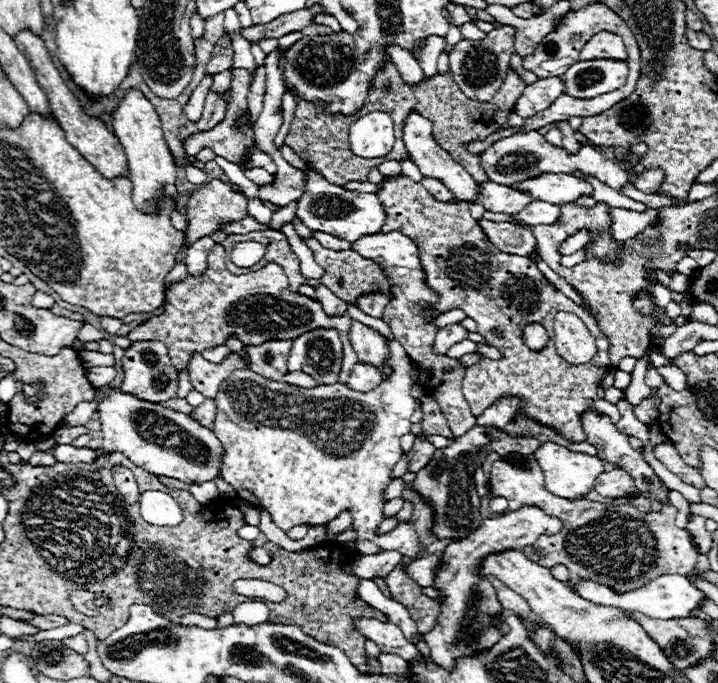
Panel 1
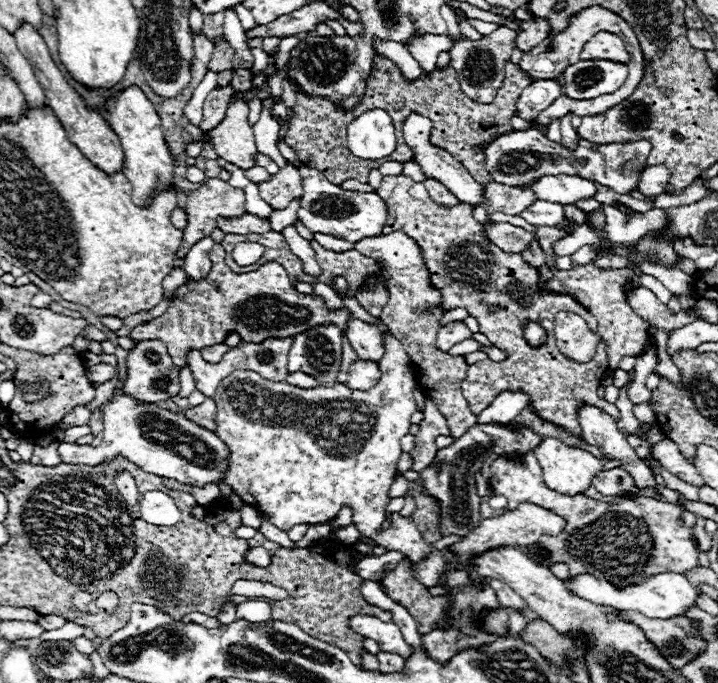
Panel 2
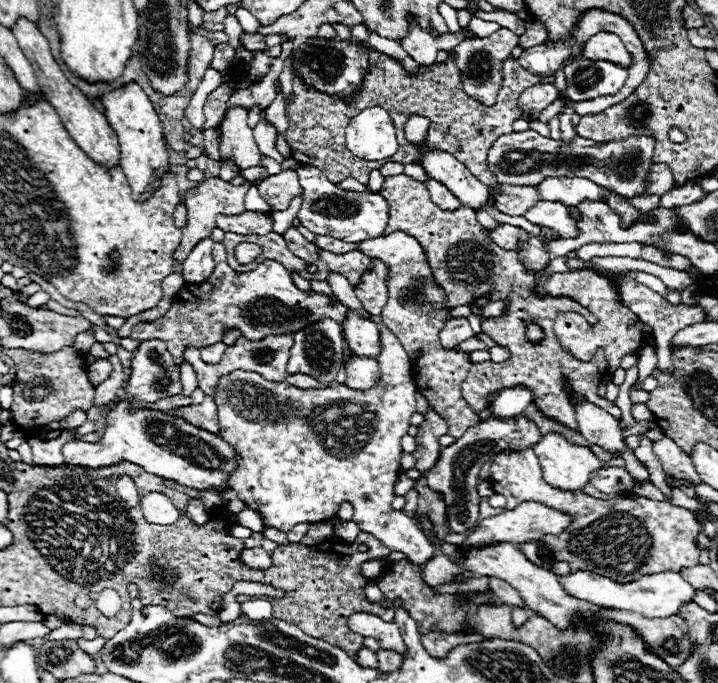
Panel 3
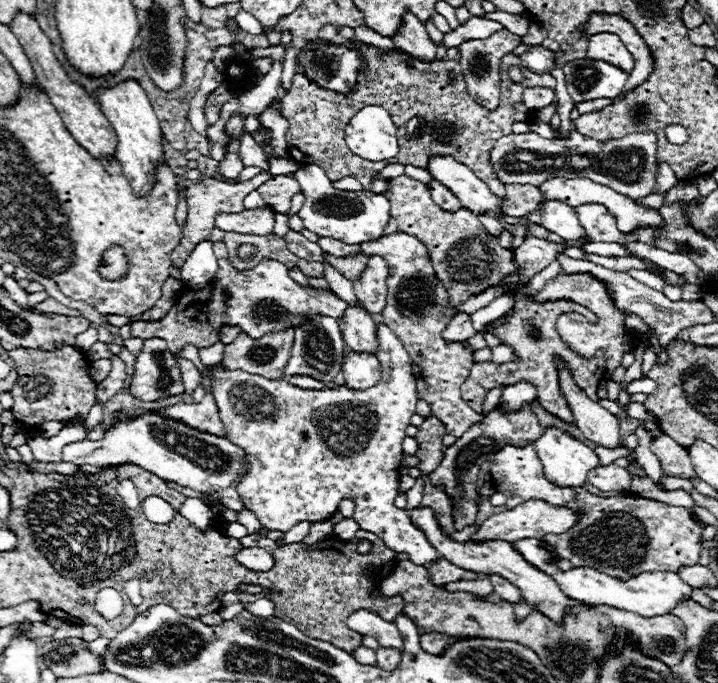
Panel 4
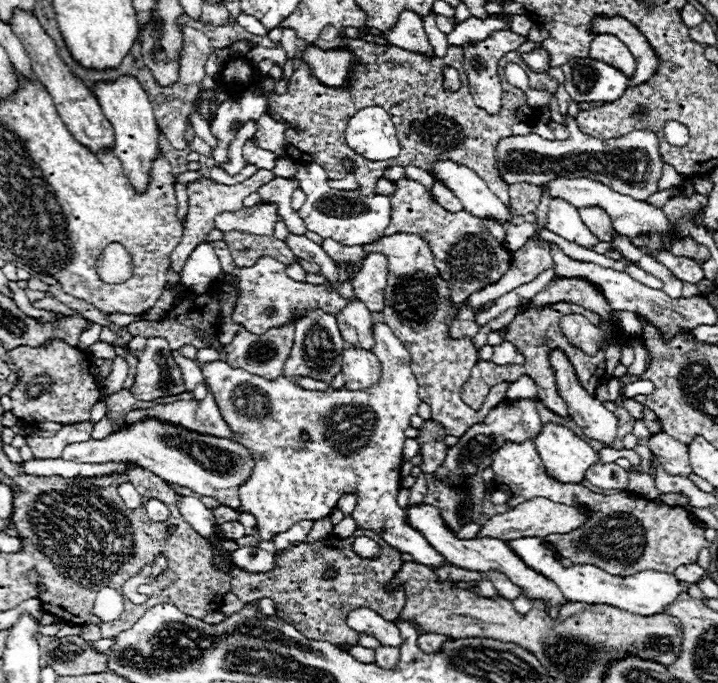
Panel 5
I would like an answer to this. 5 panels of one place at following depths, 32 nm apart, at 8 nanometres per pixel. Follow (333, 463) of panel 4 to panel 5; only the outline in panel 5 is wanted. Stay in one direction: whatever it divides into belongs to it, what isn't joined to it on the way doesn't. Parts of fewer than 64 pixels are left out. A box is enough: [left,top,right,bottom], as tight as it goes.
[202,324,442,566]

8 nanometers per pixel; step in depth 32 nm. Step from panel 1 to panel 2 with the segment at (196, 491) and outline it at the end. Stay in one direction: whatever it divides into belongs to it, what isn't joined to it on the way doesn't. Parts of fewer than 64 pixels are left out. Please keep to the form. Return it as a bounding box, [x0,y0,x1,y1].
[192,484,220,506]

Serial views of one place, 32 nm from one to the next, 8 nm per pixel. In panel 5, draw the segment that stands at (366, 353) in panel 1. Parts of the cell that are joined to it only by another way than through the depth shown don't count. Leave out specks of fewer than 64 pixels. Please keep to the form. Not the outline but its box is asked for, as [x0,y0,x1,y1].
[336,302,374,350]

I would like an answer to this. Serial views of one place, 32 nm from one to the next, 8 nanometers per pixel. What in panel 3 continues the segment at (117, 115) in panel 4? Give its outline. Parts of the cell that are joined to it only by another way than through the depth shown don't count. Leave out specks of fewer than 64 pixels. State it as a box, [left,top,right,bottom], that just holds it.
[102,82,170,202]

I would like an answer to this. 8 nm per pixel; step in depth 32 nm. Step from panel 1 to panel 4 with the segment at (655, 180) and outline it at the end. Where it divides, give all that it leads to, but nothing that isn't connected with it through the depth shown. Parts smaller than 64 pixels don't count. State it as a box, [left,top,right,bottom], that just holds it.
[654,163,678,194]

